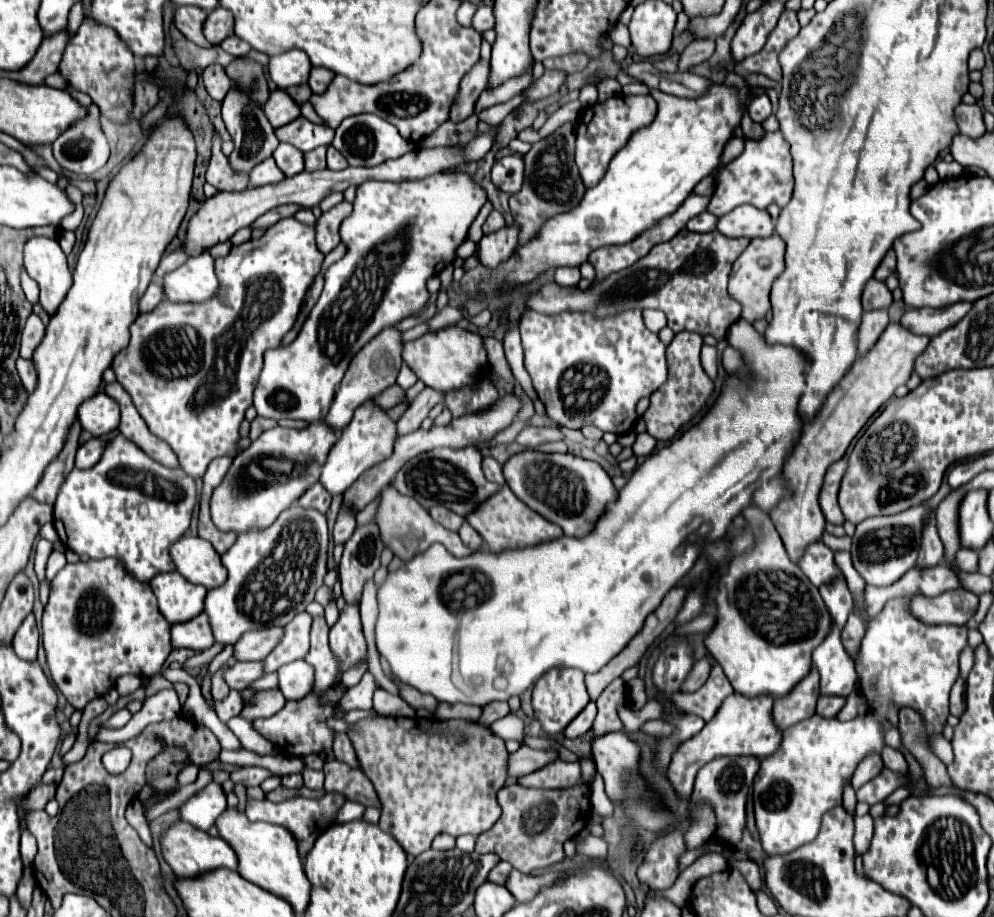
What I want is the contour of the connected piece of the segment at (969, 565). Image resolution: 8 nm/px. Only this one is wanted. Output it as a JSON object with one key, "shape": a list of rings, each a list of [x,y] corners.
{"shape":[[[961,548],[955,556],[956,566],[964,572],[978,571],[978,553],[972,549]]]}

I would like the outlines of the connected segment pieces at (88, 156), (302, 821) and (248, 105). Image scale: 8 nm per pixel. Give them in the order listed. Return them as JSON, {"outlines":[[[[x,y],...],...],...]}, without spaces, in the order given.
{"outlines":[[[[87,106],[81,120],[73,122],[53,144],[55,160],[69,172],[91,176],[107,164],[109,144],[99,124],[99,108]]],[[[327,792],[323,798],[291,798],[285,802],[269,802],[269,800],[247,800],[245,806],[245,814],[249,820],[263,820],[263,822],[271,822],[277,826],[287,828],[293,838],[297,840],[297,848],[299,848],[299,856],[305,858],[307,852],[313,848],[315,840],[333,824],[335,814],[339,812],[339,808],[345,804],[345,796],[335,794],[335,792]]],[[[231,88],[223,100],[223,122],[235,144],[235,148],[229,156],[229,166],[237,172],[251,172],[253,166],[259,164],[261,160],[269,158],[279,144],[279,140],[275,138],[275,130],[269,124],[269,120],[265,118],[265,114],[261,112],[261,108],[255,106],[253,102],[249,102],[249,96],[239,92],[237,88]]]]}

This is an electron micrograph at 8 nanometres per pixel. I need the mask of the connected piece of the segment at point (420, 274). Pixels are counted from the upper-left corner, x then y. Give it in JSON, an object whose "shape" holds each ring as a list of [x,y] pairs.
{"shape":[[[439,172],[423,180],[379,182],[367,180],[357,188],[353,212],[341,222],[341,242],[347,246],[341,260],[331,264],[325,274],[325,288],[319,302],[311,310],[297,338],[287,346],[277,346],[265,352],[265,366],[255,386],[255,410],[259,416],[281,420],[297,418],[305,422],[327,416],[335,396],[335,388],[351,358],[383,328],[401,322],[407,316],[419,314],[429,300],[427,280],[437,276],[447,262],[457,258],[457,248],[465,242],[467,232],[481,206],[487,202],[487,192],[467,172]]]}

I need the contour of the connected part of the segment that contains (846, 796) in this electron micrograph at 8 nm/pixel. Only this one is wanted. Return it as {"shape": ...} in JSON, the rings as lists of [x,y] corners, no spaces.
{"shape":[[[847,782],[843,786],[843,808],[849,812],[849,814],[855,814],[855,804],[857,804],[857,798],[855,798],[855,790],[851,786],[851,782]]]}

